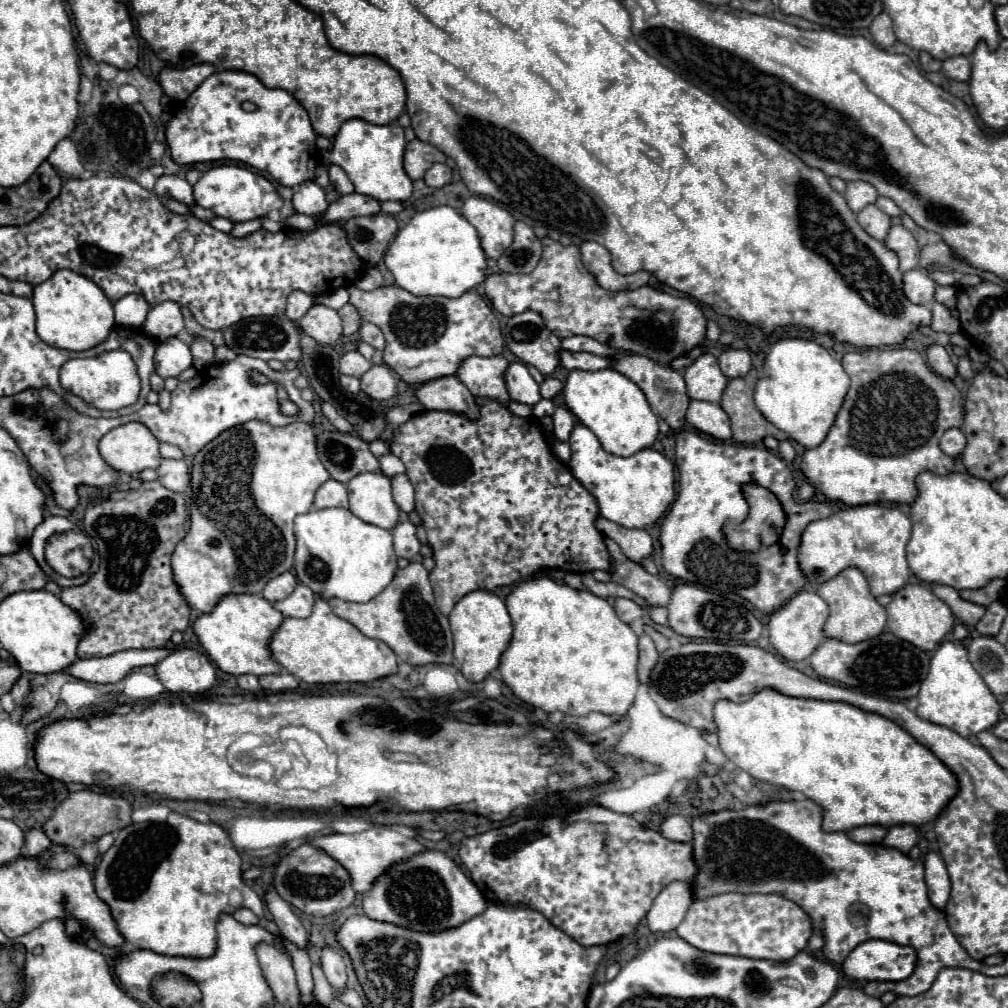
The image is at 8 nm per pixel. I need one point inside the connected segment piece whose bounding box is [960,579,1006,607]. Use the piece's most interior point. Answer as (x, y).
(993, 591)

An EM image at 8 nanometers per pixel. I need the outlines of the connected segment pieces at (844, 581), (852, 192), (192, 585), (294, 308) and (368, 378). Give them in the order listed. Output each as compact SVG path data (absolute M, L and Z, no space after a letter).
M856 567L844 569L836 577L824 581L816 589L816 593L820 593L820 597L824 597L824 601L830 607L830 617L824 625L824 633L828 637L848 641L848 643L856 643L856 641L866 641L866 639L878 637L884 631L886 609L870 593L868 581L866 581L866 577L860 569L856 569Z
M850 181L848 187L846 187L844 197L848 201L848 207L856 213L862 207L874 203L878 199L878 191L872 185L868 185L866 181Z
M248 421L244 425L232 427L224 433L220 433L214 441L210 441L200 453L196 453L194 457L194 465L192 465L192 505L190 505L190 529L186 533L186 537L178 543L174 555L172 555L172 569L174 569L174 581L180 585L180 591L184 595L184 599L188 601L188 605L192 609L198 609L202 613L210 613L214 609L214 605L218 603L220 597L228 595L228 593L260 593L264 589L264 585L278 577L280 573L292 571L294 567L294 547L296 547L296 539L294 539L294 517L300 513L308 513L312 509L312 501L314 501L314 493L316 489L330 479L330 473L326 471L326 467L320 463L318 453L316 453L316 433L314 433L314 425L296 421L290 423L286 427L272 427L264 421Z
M292 291L288 297L288 305L286 305L286 315L292 321L298 321L310 307L314 305L314 297L310 297L304 291Z
M372 365L362 377L360 377L360 385L362 391L376 399L376 401L386 401L392 399L396 395L396 377L394 371L388 365Z

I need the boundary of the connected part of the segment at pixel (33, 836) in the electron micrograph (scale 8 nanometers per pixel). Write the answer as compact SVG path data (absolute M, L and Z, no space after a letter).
M30 829L26 833L26 847L28 847L28 855L30 857L38 857L44 849L48 849L52 843L48 841L48 837L40 831L40 829Z

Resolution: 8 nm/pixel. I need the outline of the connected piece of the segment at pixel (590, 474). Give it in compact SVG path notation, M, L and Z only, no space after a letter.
M574 425L570 433L572 475L598 499L600 515L622 527L642 529L654 525L674 501L674 465L654 449L642 449L630 457L618 457L602 449L598 437L586 425Z

